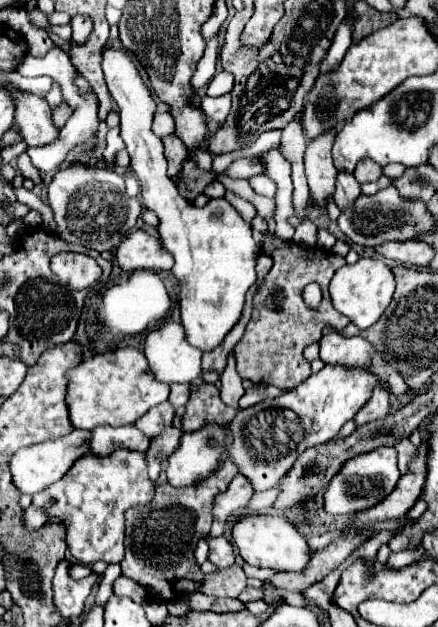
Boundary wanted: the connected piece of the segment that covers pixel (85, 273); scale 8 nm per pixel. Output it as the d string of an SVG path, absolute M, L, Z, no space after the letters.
M58 253L52 257L52 271L62 284L75 291L89 287L102 275L100 265L82 253Z

